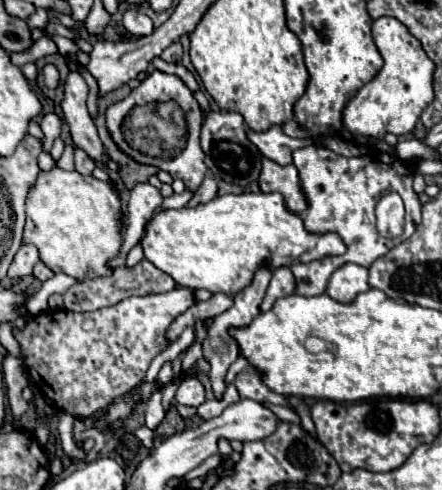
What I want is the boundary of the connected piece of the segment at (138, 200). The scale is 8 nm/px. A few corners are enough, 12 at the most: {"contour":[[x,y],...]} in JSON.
{"contour":[[137,184],[127,204],[127,230],[121,254],[123,266],[127,252],[141,240],[145,224],[163,196],[151,184]]}

